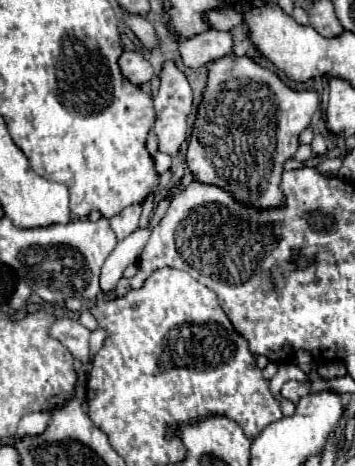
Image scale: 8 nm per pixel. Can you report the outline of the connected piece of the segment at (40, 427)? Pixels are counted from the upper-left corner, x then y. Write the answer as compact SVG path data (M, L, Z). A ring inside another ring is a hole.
M28 413L20 419L18 429L16 429L16 437L32 437L32 435L44 433L48 423L50 423L50 415L46 415L46 413Z

